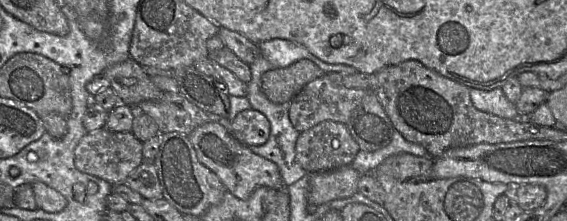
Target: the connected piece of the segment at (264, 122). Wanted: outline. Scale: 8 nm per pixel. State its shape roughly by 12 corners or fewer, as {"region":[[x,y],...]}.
{"region":[[242,110],[231,133],[243,145],[261,145],[270,123],[258,110]]}

